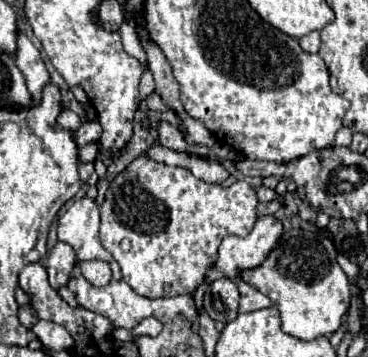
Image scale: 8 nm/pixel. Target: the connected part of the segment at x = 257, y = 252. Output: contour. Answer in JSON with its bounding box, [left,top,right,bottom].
[193,216,283,309]

